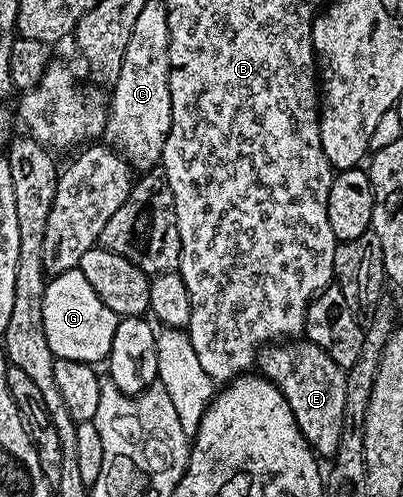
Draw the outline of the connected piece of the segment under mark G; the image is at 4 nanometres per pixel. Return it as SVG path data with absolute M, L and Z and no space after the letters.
M76 268L48 280L42 302L42 320L45 339L56 359L97 365L99 361L104 362L108 358L120 316L101 301L93 285L86 280L85 273Z

